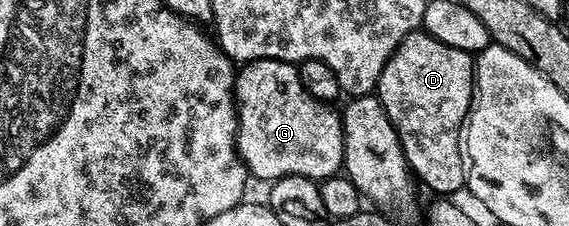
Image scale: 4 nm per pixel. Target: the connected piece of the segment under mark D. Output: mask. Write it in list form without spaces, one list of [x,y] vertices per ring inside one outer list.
[[[424,30],[412,32],[391,54],[383,74],[379,78],[375,95],[385,107],[385,112],[397,131],[397,137],[405,151],[405,157],[416,179],[421,180],[437,194],[451,194],[466,187],[467,161],[463,155],[463,129],[475,99],[475,60],[455,46],[447,46]]]

